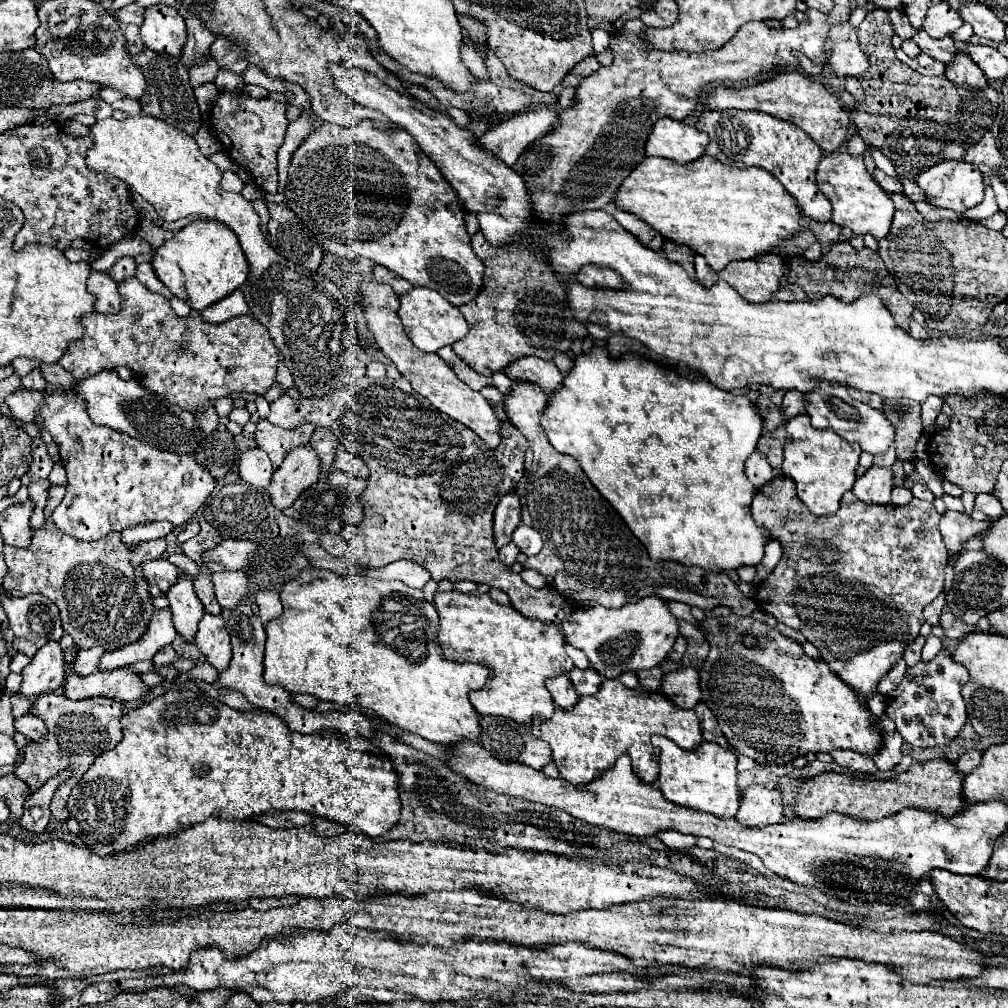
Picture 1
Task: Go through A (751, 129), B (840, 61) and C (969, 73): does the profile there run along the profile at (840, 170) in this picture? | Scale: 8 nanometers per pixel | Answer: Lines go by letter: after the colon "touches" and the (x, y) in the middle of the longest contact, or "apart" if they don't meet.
A: touches (822, 191)
B: apart
C: apart

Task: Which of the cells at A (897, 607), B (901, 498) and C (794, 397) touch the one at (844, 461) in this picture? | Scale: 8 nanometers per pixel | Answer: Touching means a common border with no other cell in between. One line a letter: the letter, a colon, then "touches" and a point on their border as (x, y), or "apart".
A: touches (806, 505)
B: apart
C: touches (796, 415)

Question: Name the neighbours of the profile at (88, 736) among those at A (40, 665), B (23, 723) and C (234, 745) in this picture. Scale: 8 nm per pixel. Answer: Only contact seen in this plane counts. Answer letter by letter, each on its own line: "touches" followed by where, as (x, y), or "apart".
A: touches (42, 694)
B: touches (44, 723)
C: touches (108, 750)

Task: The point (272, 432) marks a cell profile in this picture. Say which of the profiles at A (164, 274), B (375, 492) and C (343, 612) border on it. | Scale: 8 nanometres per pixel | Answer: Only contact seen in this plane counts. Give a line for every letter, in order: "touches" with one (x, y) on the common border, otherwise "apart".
A: apart
B: touches (290, 427)
C: apart

